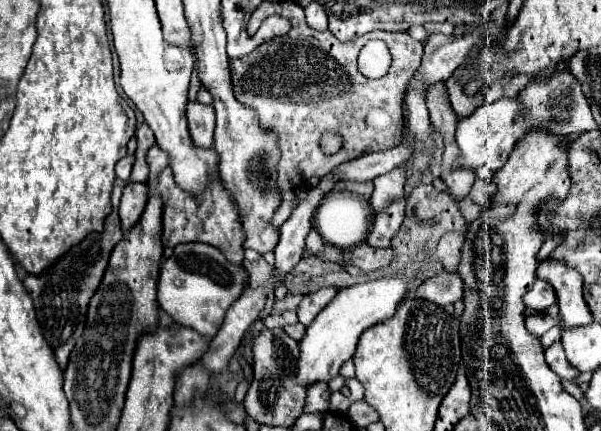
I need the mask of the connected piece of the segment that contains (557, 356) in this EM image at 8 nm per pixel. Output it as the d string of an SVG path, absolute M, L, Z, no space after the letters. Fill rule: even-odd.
M554 343L552 347L546 349L546 363L550 365L550 369L552 369L560 379L566 379L566 381L576 383L580 371L576 371L576 369L568 363L568 359L566 359L564 349L562 349L560 343Z

